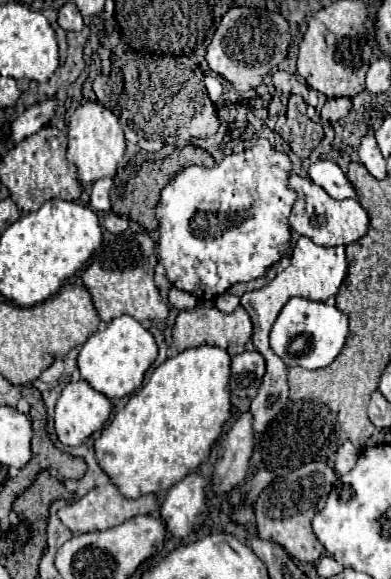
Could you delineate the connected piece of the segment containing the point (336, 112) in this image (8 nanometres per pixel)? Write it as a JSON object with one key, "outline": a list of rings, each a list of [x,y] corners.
{"outline":[[[339,97],[339,99],[327,99],[327,103],[323,105],[320,116],[323,121],[329,121],[329,123],[335,123],[343,117],[349,115],[351,111],[351,99],[349,97]]]}

